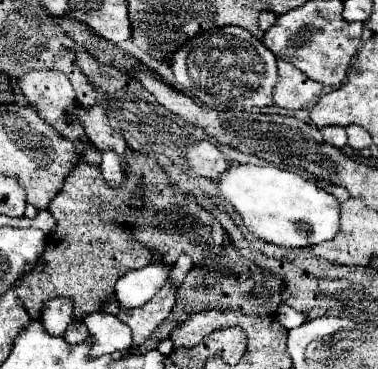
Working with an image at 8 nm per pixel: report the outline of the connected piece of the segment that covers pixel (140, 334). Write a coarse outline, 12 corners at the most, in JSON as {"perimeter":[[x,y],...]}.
{"perimeter":[[168,279],[146,305],[122,309],[116,295],[102,311],[132,329],[136,349],[168,317],[176,285]]}

